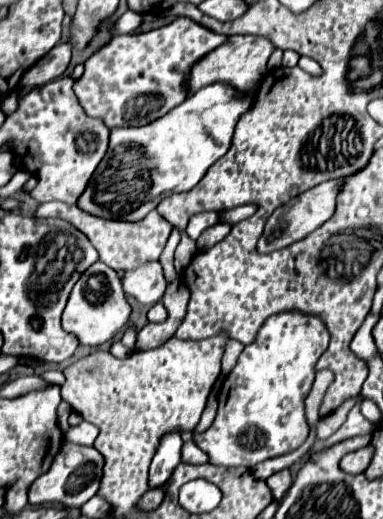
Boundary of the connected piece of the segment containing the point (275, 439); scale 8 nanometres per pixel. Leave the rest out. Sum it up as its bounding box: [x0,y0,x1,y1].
[193,312,329,468]

